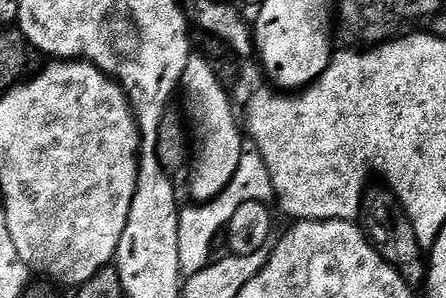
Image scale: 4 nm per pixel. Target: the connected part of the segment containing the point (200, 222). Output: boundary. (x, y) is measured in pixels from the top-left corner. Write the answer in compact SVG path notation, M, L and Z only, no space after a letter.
M244 151L240 155L240 161L236 163L236 171L232 179L210 201L201 203L190 203L190 206L183 208L178 215L178 234L180 235L180 271L183 278L196 275L196 271L204 271L204 267L210 264L212 254L210 248L214 240L219 240L220 234L229 225L232 215L243 203L261 201L270 203L275 200L274 188L272 187L272 175L268 175L268 167L264 159L256 151Z

